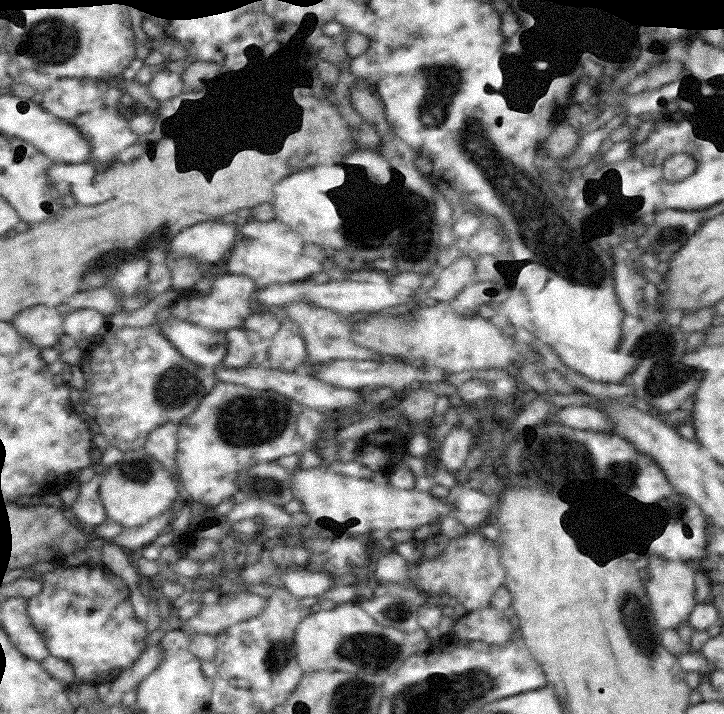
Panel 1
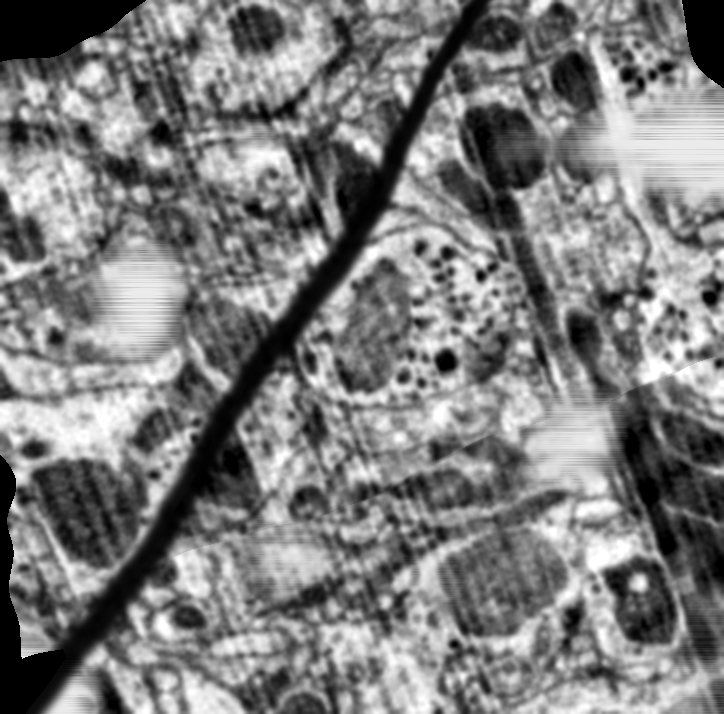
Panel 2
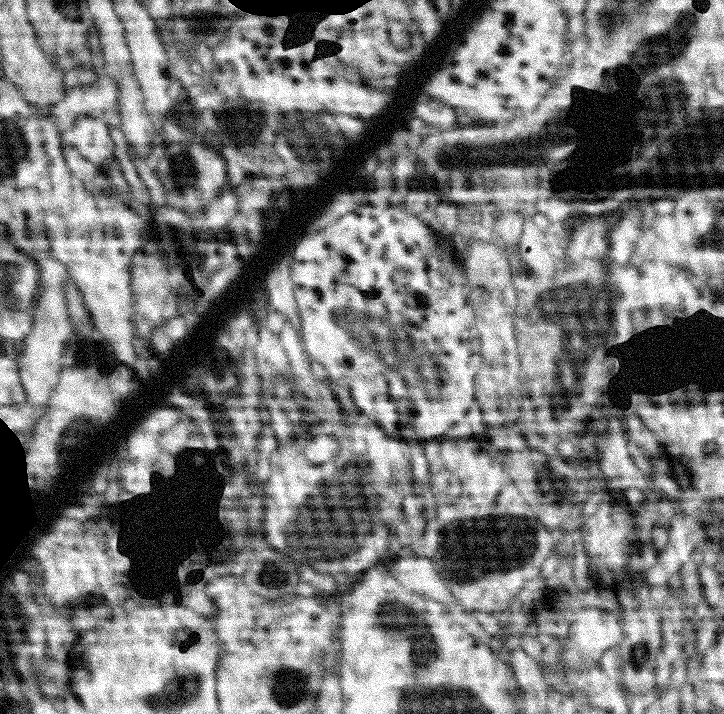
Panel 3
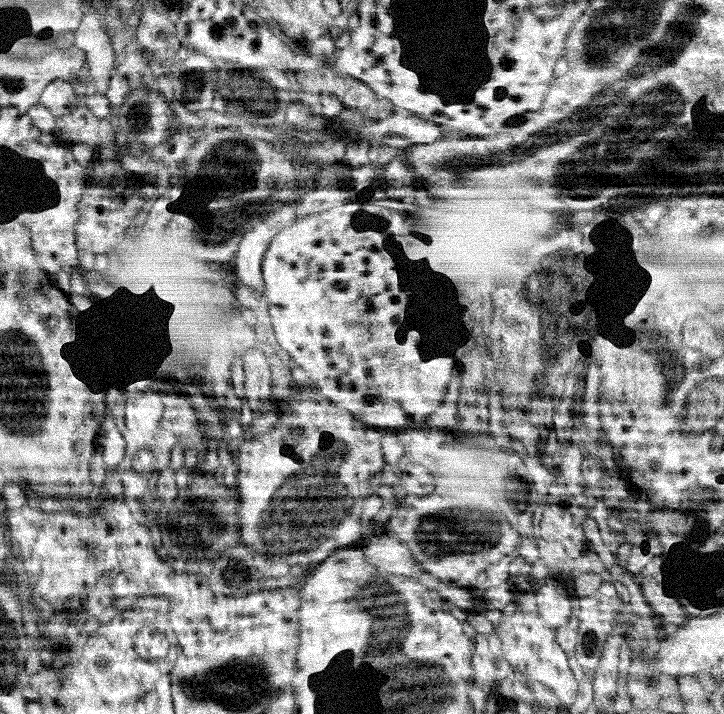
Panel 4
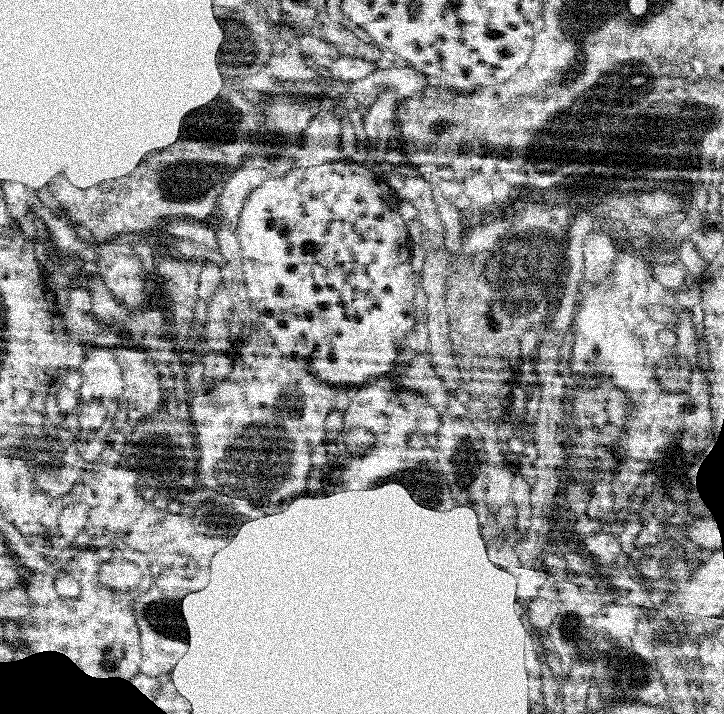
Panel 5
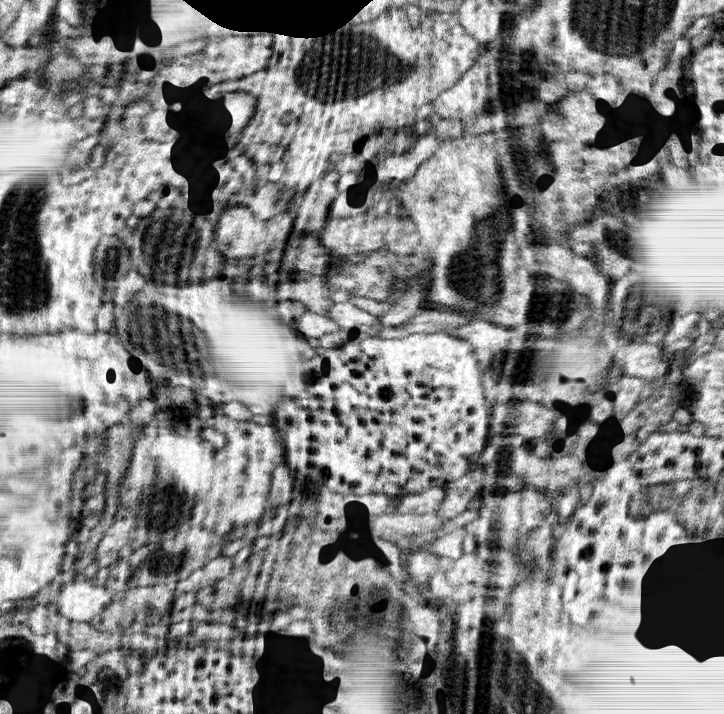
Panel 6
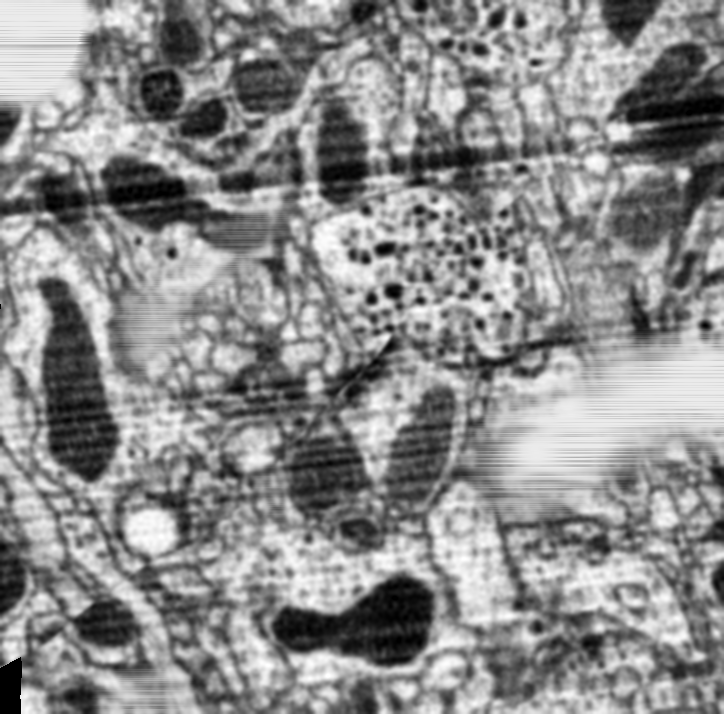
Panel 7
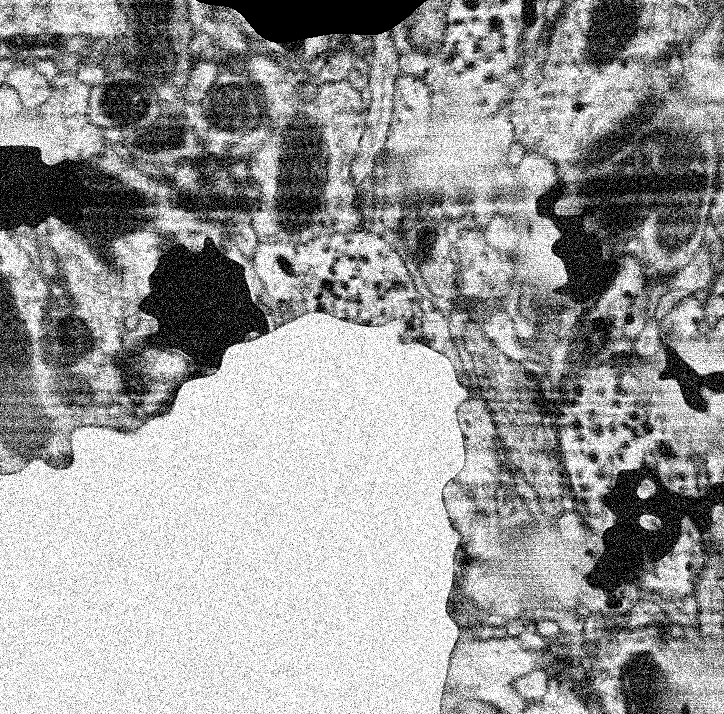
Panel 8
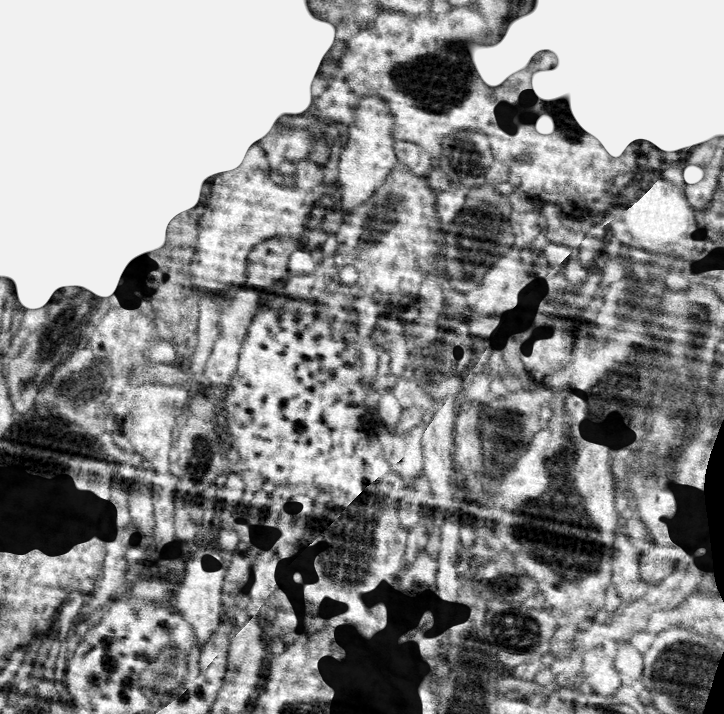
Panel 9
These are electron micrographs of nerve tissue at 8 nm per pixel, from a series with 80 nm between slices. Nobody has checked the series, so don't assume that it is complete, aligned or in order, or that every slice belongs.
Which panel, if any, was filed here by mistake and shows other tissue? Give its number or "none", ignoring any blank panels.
1

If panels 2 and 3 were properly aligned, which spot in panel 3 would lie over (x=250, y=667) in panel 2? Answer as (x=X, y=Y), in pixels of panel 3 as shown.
(x=694, y=612)

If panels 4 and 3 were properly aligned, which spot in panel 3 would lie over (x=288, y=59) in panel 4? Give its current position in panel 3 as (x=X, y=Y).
(x=353, y=103)

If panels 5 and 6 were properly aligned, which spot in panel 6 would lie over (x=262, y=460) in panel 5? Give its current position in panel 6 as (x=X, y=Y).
(x=174, y=342)

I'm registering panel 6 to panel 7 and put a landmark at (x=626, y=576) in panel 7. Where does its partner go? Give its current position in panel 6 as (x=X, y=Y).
(x=34, y=552)

